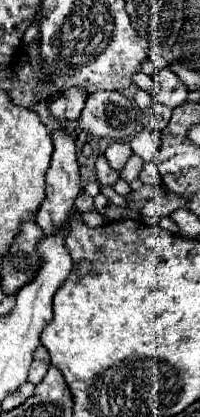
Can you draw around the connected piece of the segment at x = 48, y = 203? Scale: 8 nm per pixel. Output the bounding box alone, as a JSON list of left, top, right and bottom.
[36,130,80,232]

